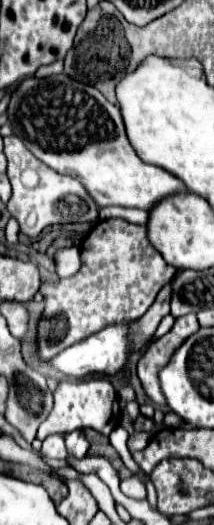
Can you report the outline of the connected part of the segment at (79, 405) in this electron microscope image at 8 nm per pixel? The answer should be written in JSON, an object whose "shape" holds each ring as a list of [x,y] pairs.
{"shape":[[[92,378],[84,382],[60,380],[58,388],[54,390],[54,408],[50,416],[40,424],[38,438],[44,440],[51,434],[72,432],[80,428],[94,428],[102,432],[104,436],[108,436],[118,424],[120,424],[120,402],[118,402],[118,394],[110,380],[106,378]]]}

